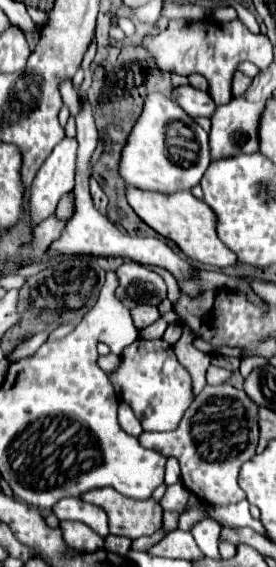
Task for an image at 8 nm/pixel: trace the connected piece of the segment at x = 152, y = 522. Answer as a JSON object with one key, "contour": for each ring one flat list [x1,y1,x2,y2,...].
{"contour":[[90,490,82,500,106,510,110,532,116,536,136,540,162,528,162,508,154,498,132,500,116,490]]}

